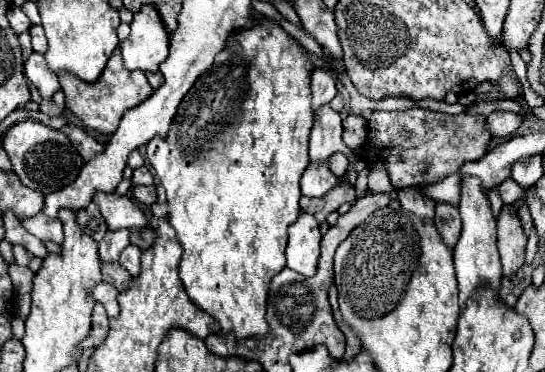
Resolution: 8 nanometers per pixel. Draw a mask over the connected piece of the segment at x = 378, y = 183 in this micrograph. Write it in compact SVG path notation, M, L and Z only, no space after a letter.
M383 164L371 166L371 174L369 174L369 190L371 192L393 192L393 184L389 180L389 172Z

